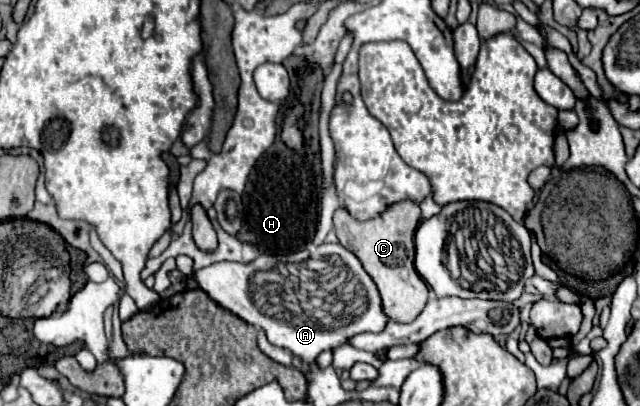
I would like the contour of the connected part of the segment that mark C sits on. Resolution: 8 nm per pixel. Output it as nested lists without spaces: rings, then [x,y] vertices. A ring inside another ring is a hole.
[[[394,202],[378,218],[358,222],[346,208],[338,208],[334,214],[334,232],[344,248],[354,252],[364,270],[372,276],[382,296],[384,312],[394,322],[412,322],[428,300],[428,286],[414,268],[414,230],[420,222],[418,202]]]

